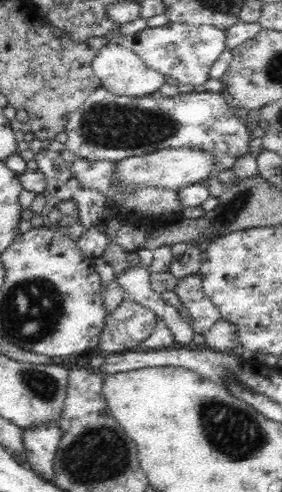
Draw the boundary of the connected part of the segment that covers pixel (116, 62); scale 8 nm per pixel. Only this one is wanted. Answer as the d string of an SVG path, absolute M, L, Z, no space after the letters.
M113 41L99 51L92 67L101 86L118 96L142 98L158 92L166 82L164 74L146 66L128 48Z

